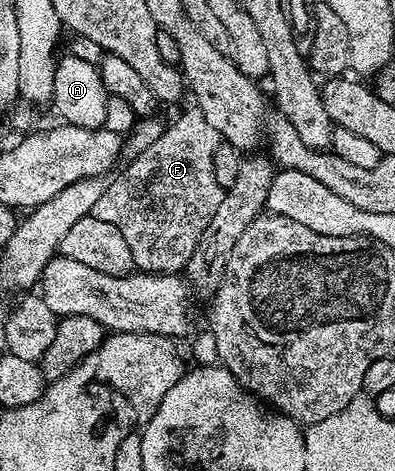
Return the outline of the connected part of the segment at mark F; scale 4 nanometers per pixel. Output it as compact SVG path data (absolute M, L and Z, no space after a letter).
M195 108L184 110L171 123L165 125L162 136L146 148L137 158L127 163L128 167L113 182L105 185L102 196L98 196L98 204L94 204L91 217L106 220L106 224L114 224L122 236L126 236L126 244L130 244L132 265L137 271L150 274L175 274L183 271L190 260L190 252L198 248L198 240L202 240L202 232L206 232L206 224L210 224L210 216L222 204L224 189L214 180L214 152L220 147L220 134L210 128L206 116Z

